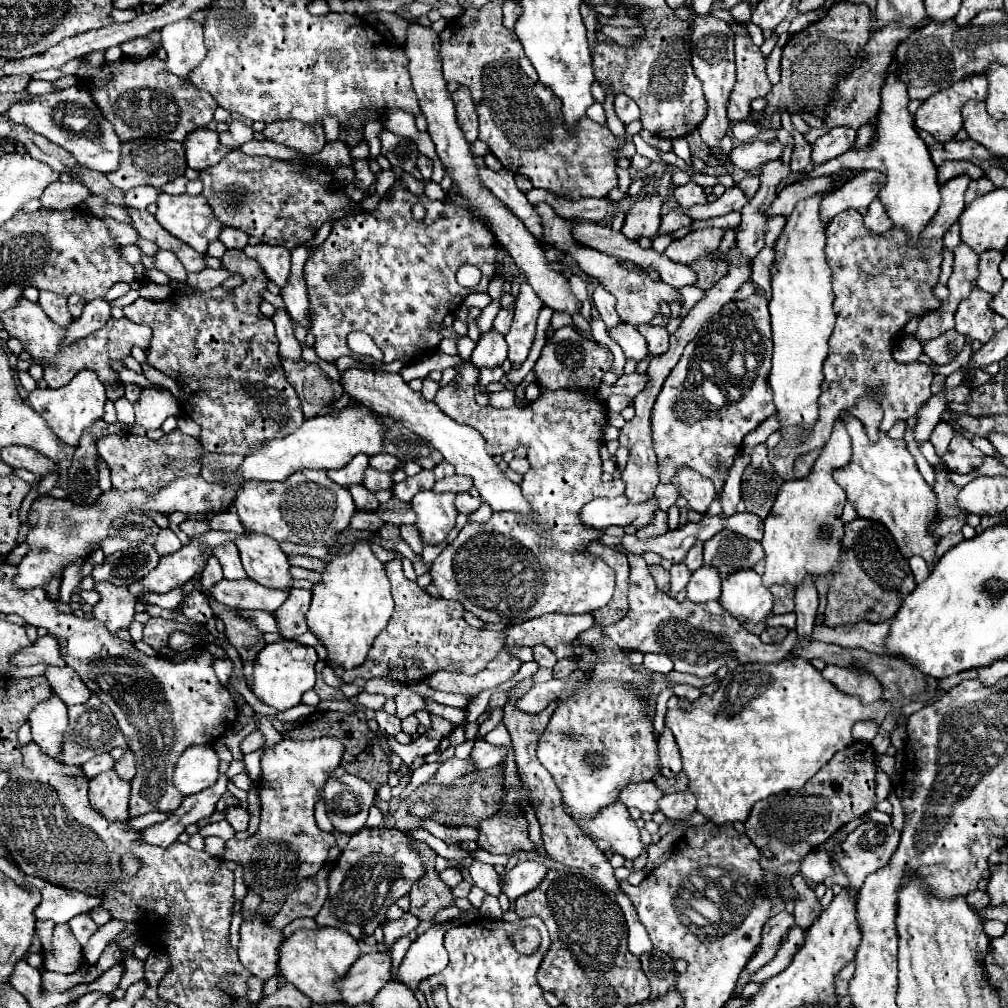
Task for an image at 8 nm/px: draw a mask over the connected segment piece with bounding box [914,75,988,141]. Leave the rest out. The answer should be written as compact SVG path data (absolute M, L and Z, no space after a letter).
M970 75L952 87L928 97L916 111L916 127L932 133L938 141L950 141L962 129L962 107L970 99L986 99L986 75Z

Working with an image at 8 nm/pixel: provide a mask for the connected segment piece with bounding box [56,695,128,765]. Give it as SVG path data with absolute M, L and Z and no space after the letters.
M90 695L90 699L84 705L74 705L68 707L68 727L64 731L64 741L62 741L62 753L56 757L56 761L64 765L84 765L88 759L100 753L108 753L114 747L126 749L128 745L124 743L124 735L112 715L112 711L98 699L98 695Z

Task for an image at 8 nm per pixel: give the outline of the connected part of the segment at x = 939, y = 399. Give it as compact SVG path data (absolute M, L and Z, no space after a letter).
M932 395L930 401L918 411L918 423L914 427L914 437L916 437L916 443L922 443L926 439L930 439L936 423L940 423L940 415L942 411L946 409L946 399L944 395Z

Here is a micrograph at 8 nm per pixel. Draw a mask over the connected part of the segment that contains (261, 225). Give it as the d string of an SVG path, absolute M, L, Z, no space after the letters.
M206 127L188 133L188 139L182 145L188 167L200 171L200 181L204 183L202 195L208 199L214 217L226 227L242 229L244 233L260 239L260 243L294 249L296 245L310 241L326 217L336 221L338 217L348 215L348 211L340 209L352 201L340 191L310 181L304 175L304 167L294 167L286 161L276 161L270 157L250 157L240 149L231 151L220 145L216 131Z

